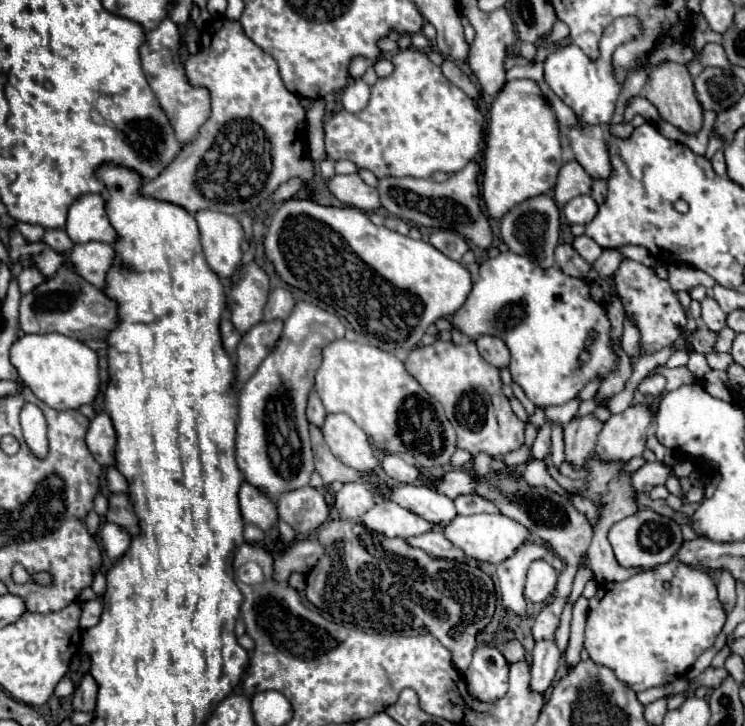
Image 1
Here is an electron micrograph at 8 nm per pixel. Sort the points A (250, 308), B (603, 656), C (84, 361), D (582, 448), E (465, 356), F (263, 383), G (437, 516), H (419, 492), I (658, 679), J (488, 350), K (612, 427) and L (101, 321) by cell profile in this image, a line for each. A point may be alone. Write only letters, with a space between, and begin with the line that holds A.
A
B I
C
D
E
F
G H
J
K
L

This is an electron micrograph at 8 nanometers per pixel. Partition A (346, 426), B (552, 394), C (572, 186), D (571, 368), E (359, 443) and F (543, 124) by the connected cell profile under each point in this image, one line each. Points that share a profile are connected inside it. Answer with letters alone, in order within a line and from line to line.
A E
B D
C
F

